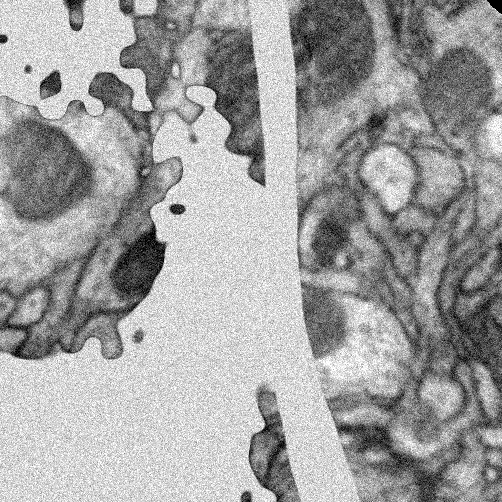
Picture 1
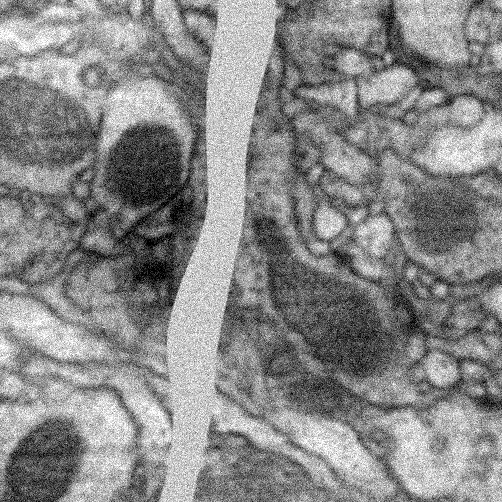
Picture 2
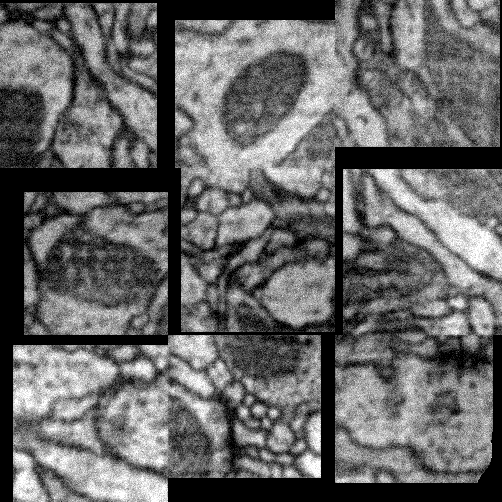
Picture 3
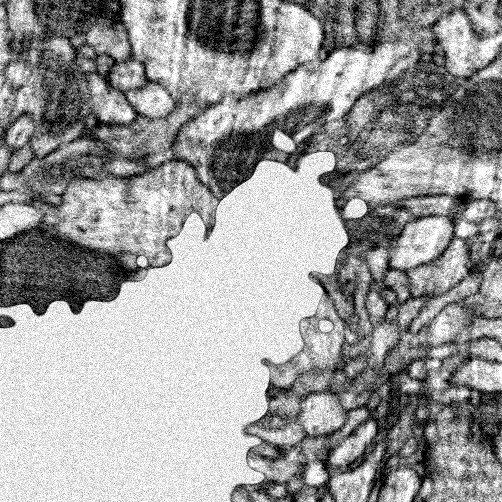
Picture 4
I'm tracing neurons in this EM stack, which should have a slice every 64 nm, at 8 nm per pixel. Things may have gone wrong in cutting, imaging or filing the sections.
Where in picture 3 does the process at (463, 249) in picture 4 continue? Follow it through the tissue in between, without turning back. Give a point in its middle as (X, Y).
(204, 323)

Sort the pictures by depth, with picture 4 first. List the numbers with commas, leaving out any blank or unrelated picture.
4, 1, 3, 2

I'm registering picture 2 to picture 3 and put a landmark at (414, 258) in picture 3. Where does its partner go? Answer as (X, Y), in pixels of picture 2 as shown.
(269, 461)

